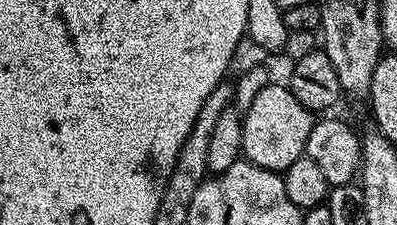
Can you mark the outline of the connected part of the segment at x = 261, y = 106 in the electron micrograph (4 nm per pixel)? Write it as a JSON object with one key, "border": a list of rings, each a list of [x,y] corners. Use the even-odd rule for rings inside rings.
{"border":[[[269,82],[257,92],[242,116],[242,156],[264,170],[281,174],[303,156],[315,123],[315,113],[300,106],[285,83]]]}

